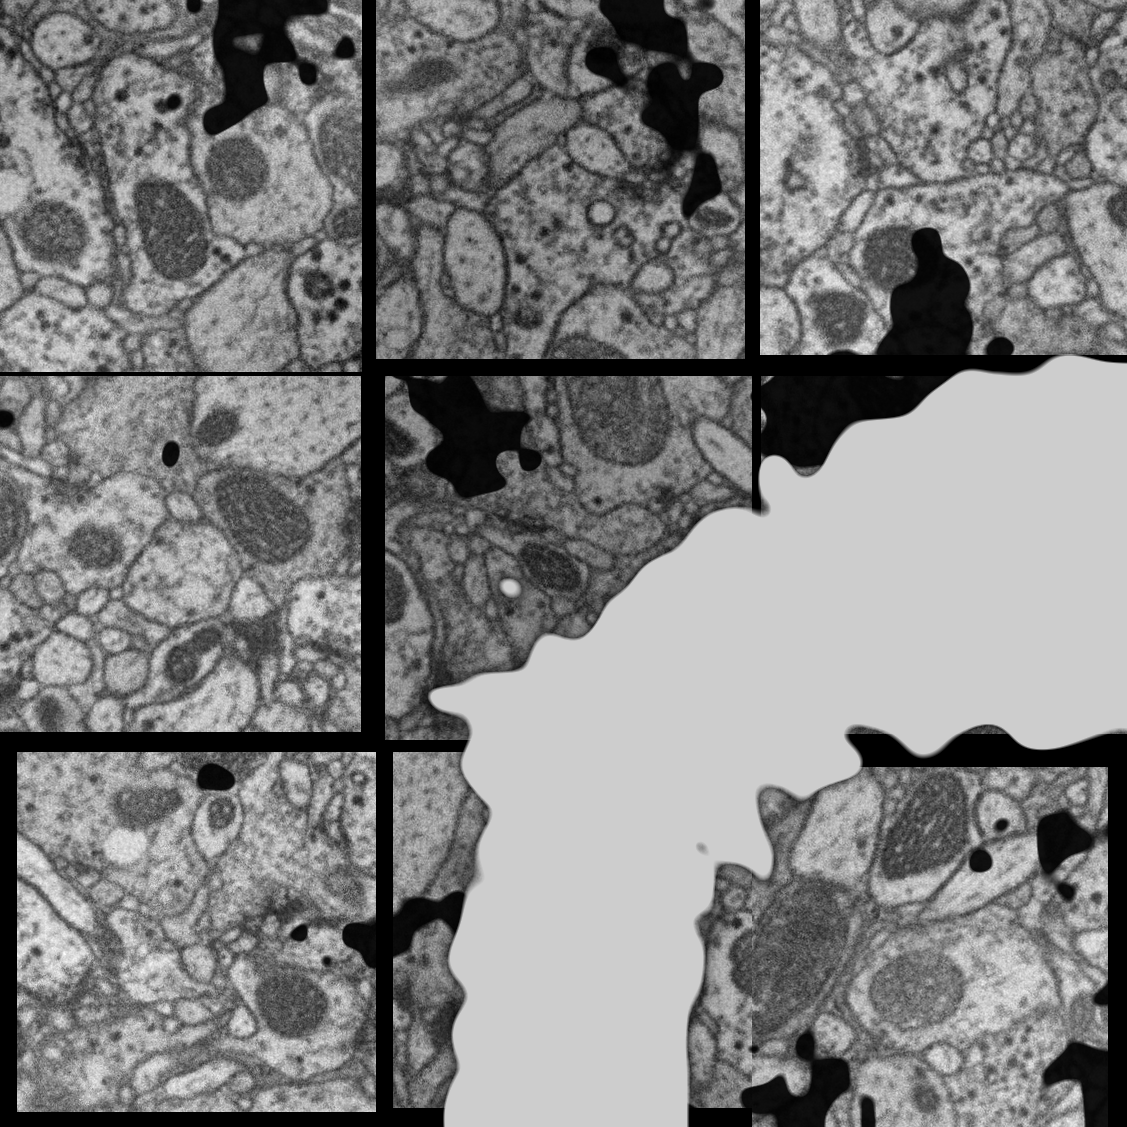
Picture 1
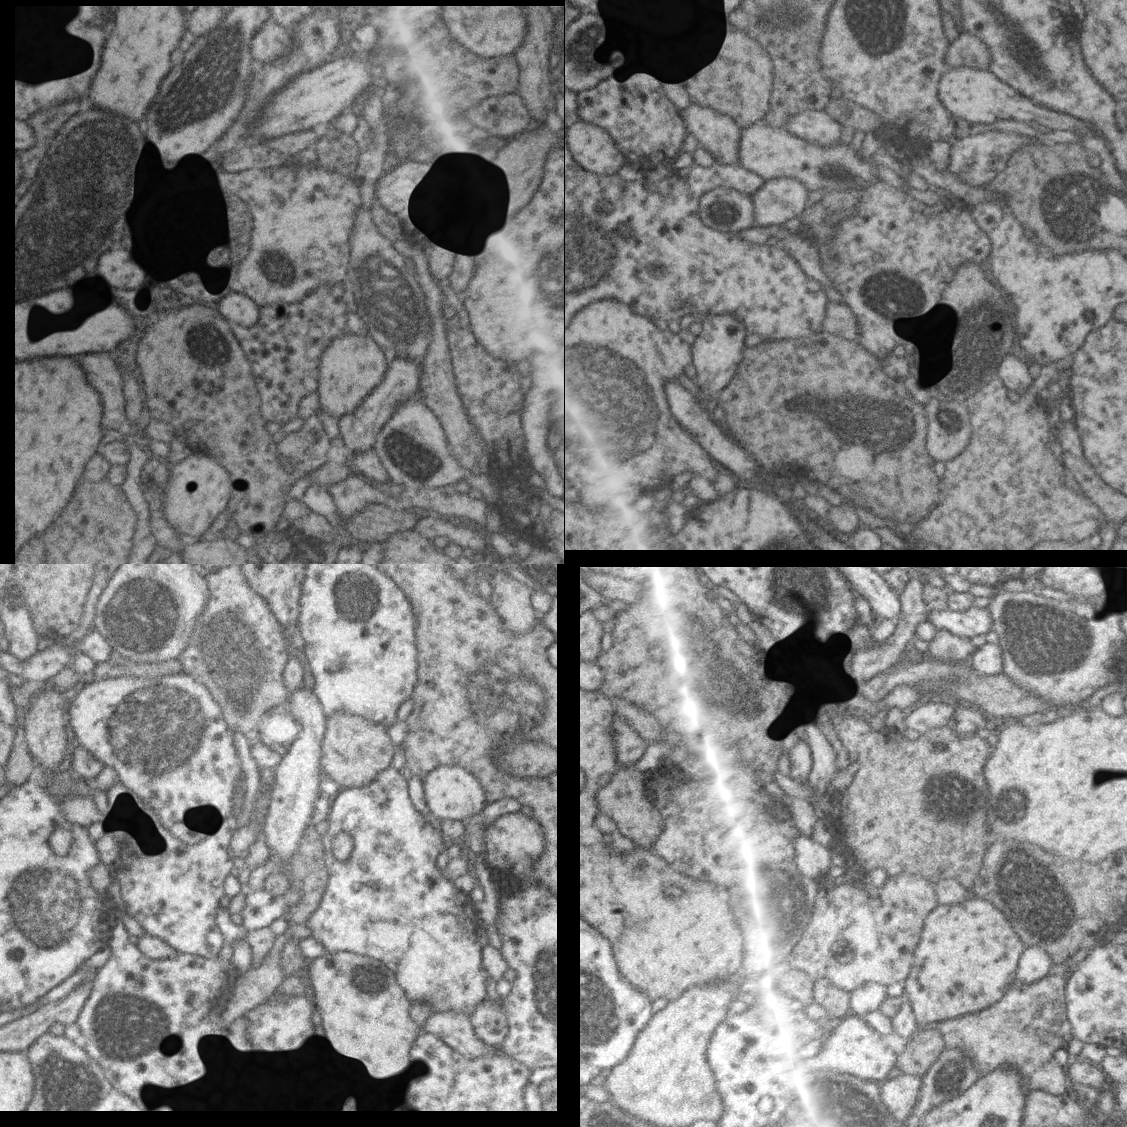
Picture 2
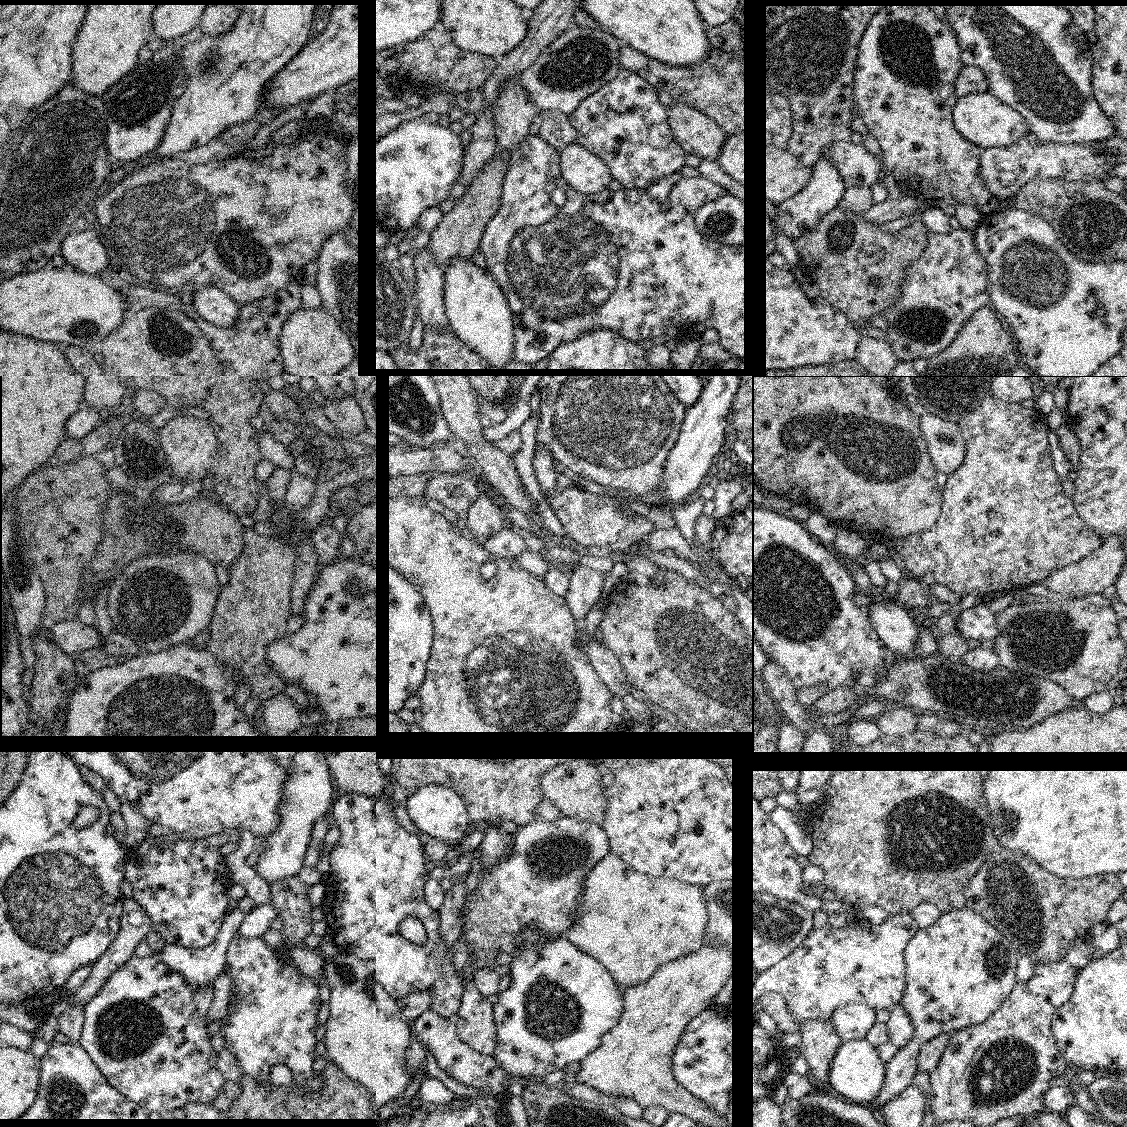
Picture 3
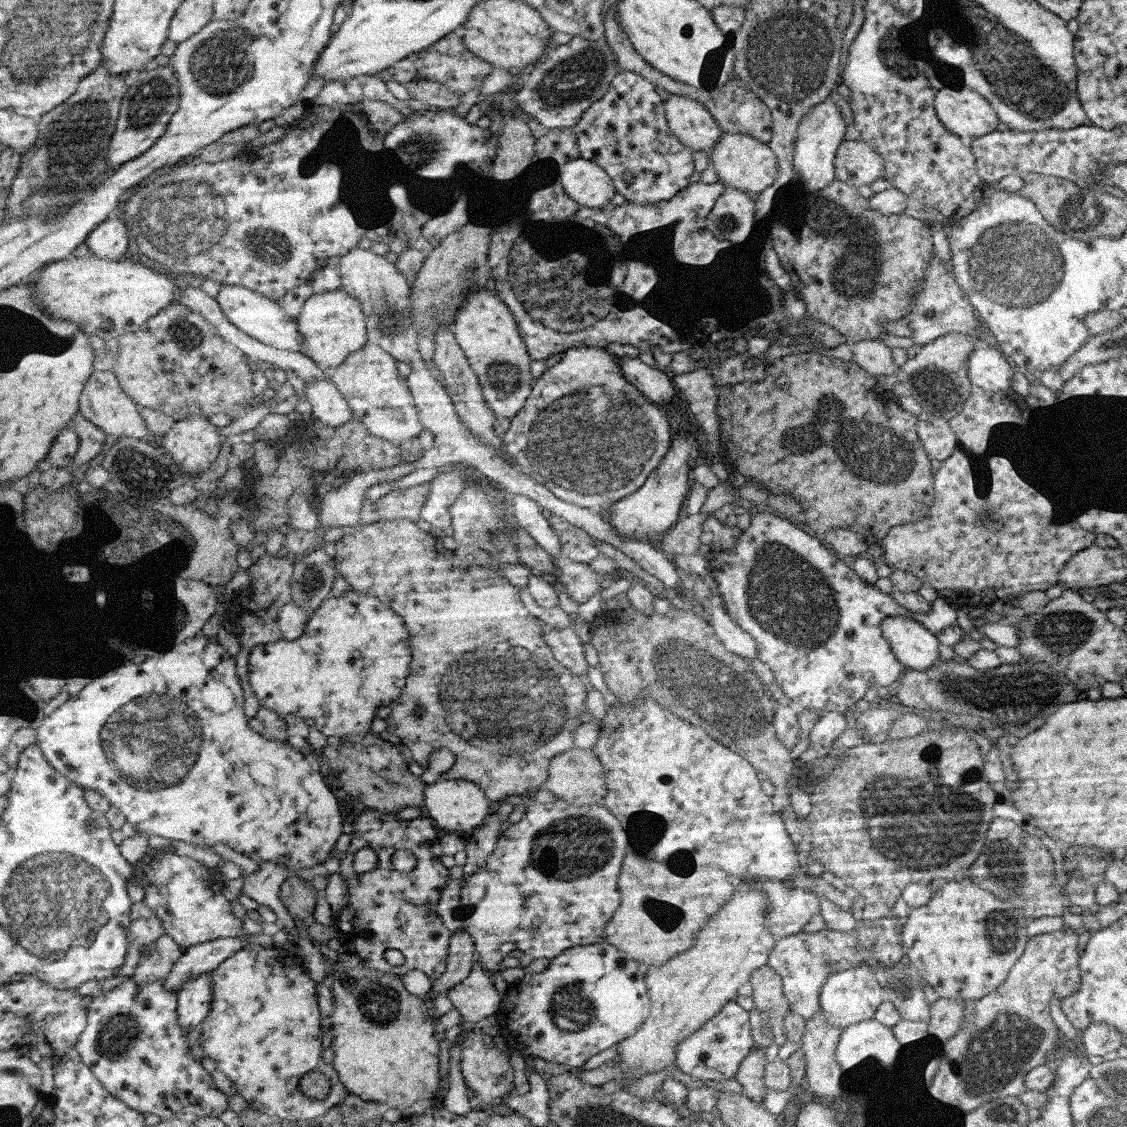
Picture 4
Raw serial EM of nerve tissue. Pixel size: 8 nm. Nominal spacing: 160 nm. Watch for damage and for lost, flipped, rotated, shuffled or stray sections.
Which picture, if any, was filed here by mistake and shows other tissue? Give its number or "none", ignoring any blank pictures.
none

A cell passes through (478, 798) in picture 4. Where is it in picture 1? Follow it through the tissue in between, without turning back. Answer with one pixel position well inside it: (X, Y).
(60, 41)

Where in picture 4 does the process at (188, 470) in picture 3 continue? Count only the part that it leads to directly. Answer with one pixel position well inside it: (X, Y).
(193, 443)

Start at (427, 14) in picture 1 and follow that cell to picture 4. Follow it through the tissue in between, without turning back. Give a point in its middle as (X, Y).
(504, 31)

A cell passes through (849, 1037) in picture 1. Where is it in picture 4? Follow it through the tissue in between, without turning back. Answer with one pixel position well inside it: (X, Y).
(110, 241)

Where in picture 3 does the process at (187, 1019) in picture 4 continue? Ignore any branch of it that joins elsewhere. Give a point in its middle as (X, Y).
(201, 968)

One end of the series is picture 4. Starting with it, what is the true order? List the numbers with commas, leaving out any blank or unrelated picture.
4, 3, 2, 1

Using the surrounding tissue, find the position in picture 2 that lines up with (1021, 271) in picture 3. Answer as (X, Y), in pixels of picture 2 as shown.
(1004, 244)

